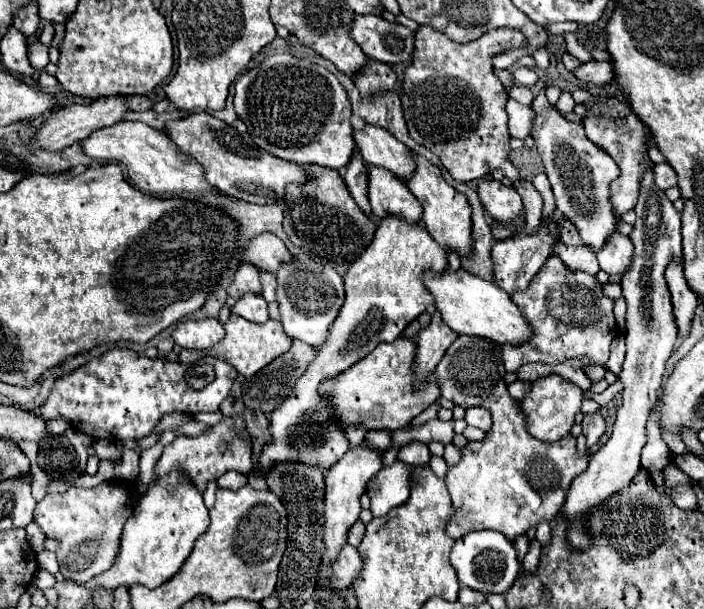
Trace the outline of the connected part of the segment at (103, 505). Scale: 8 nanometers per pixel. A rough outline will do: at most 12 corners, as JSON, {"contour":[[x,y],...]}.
{"contour":[[134,481],[70,487],[36,503],[66,579],[112,567]]}

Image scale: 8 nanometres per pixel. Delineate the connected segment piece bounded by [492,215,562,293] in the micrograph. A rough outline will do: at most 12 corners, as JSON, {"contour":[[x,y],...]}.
{"contour":[[552,215],[534,233],[496,241],[496,285],[528,287],[552,255],[562,227]]}

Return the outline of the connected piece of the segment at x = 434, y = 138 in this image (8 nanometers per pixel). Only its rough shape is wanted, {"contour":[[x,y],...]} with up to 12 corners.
{"contour":[[420,25],[402,81],[410,137],[460,183],[508,161],[494,29],[468,45]]}

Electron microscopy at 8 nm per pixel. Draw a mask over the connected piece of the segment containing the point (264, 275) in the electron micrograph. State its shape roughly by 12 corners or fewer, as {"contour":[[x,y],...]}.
{"contour":[[260,271],[262,295],[270,303],[276,299],[276,275]]}

